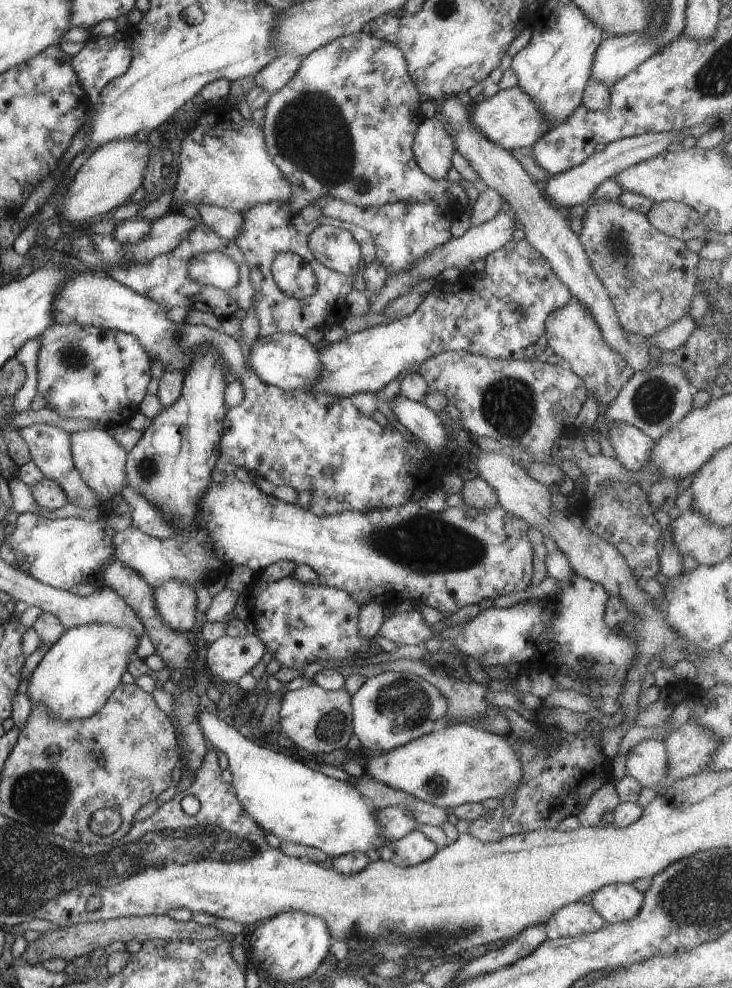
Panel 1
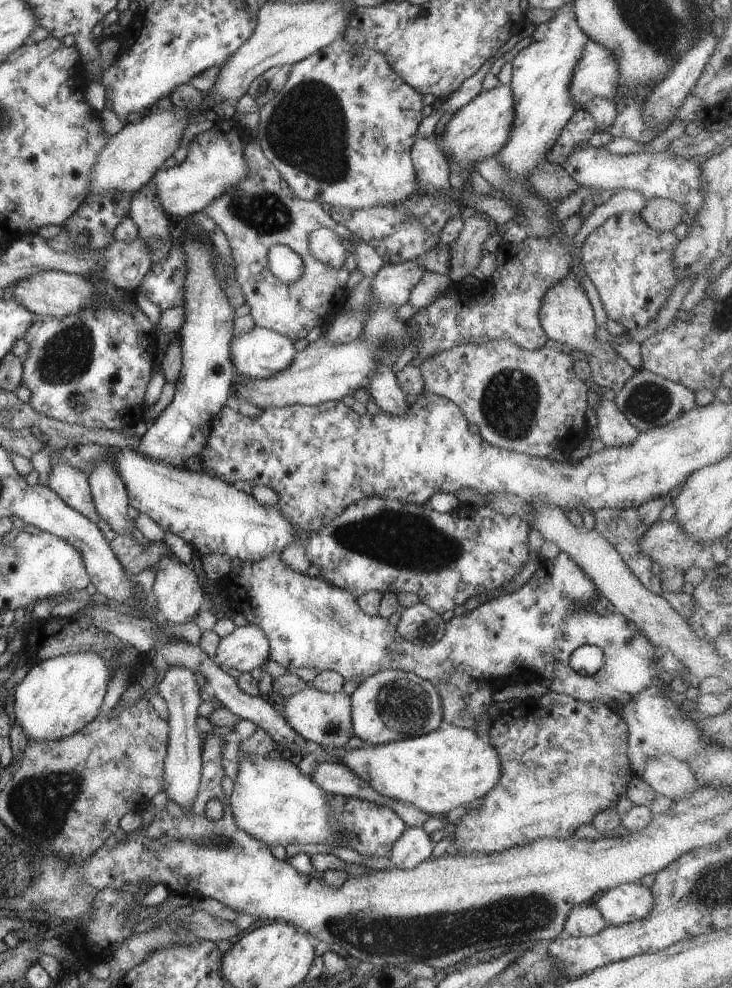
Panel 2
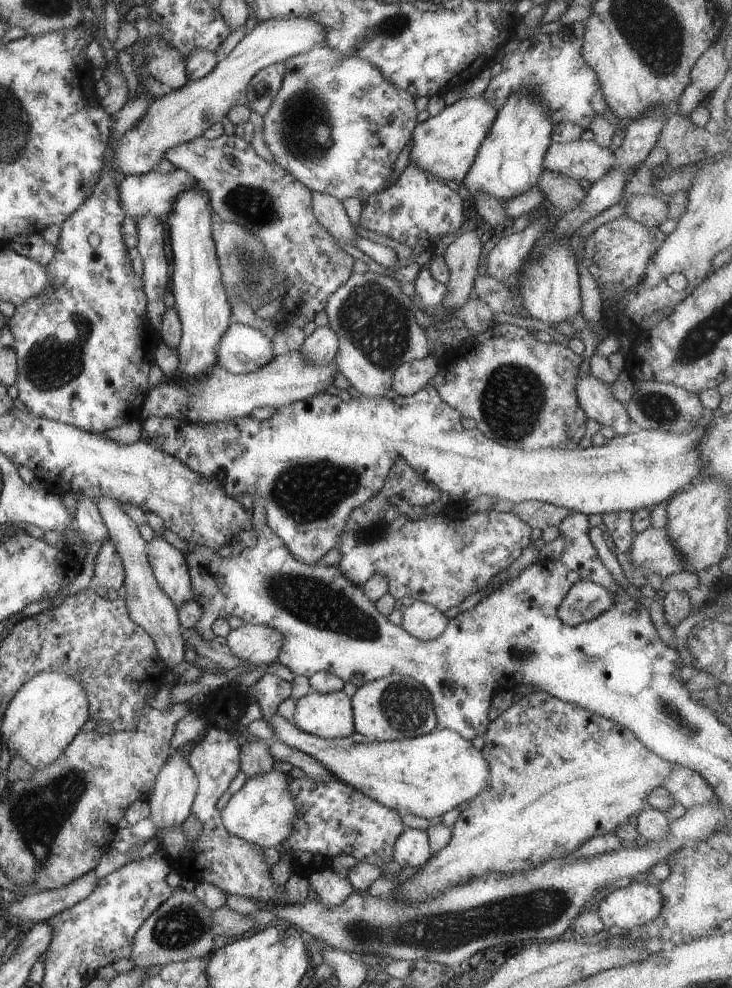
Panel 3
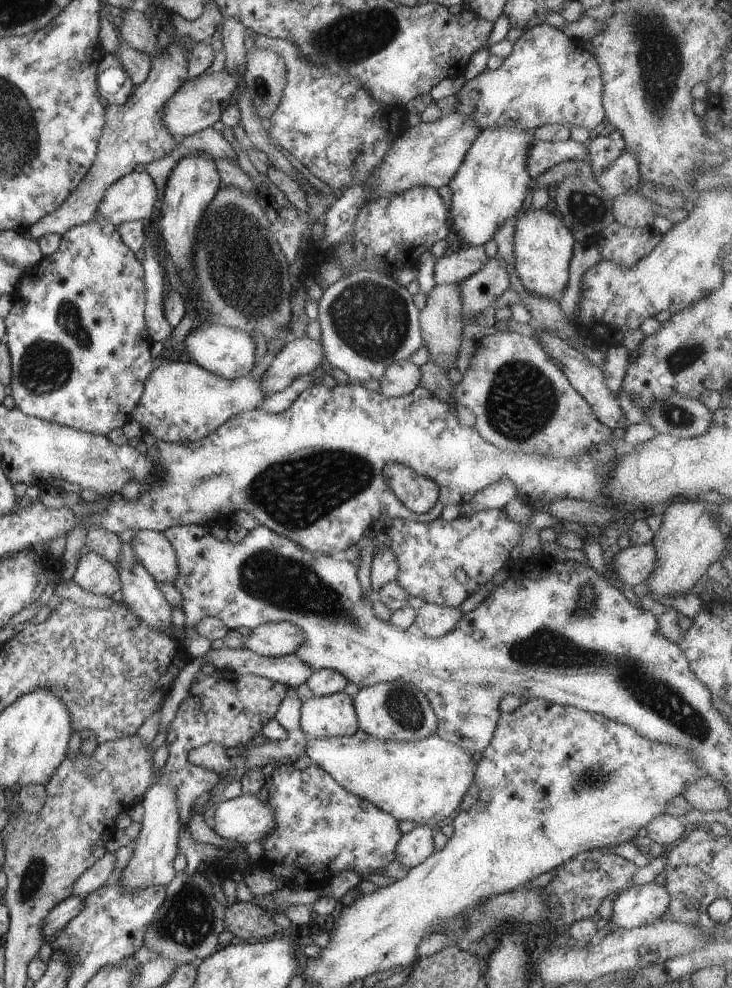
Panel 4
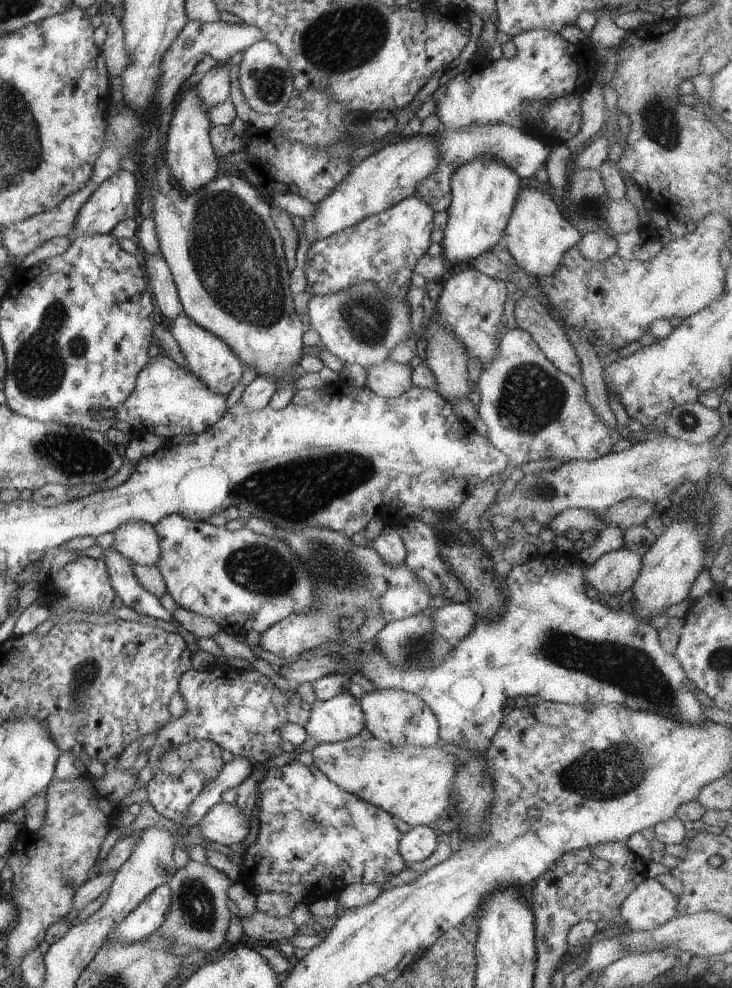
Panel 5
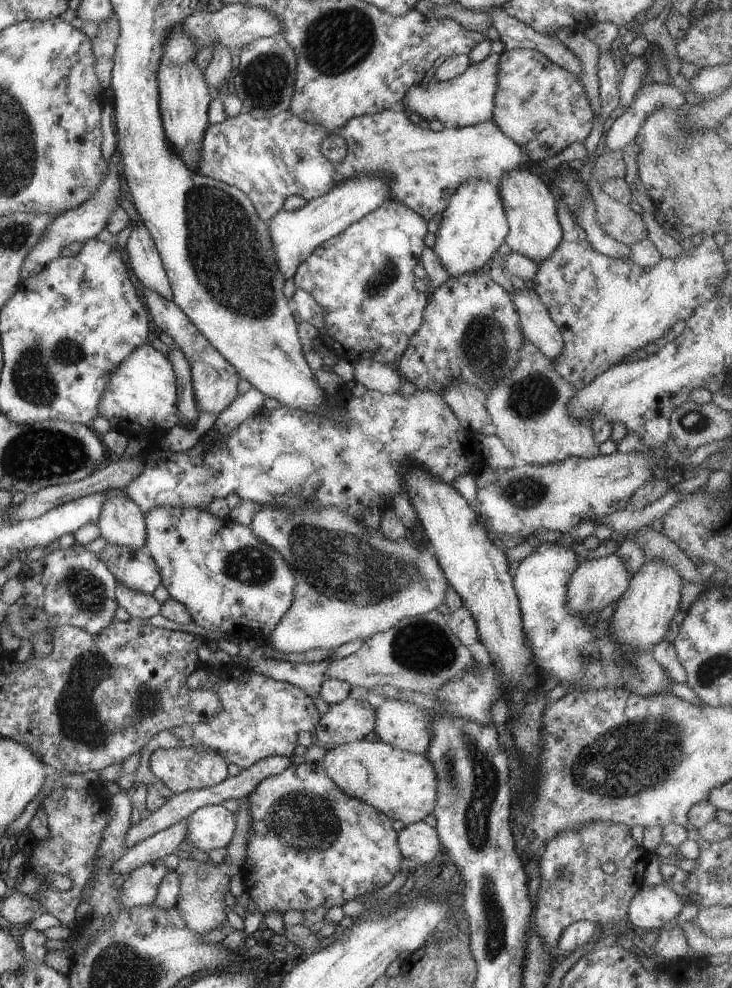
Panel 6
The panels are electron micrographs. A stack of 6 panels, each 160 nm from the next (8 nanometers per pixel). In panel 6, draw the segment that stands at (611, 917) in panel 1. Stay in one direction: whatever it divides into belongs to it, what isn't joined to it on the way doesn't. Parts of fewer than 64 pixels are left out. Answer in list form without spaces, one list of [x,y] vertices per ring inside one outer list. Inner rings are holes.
[[[643,884],[630,901],[627,918],[638,929],[660,931],[670,920],[677,918],[685,903],[668,885]]]

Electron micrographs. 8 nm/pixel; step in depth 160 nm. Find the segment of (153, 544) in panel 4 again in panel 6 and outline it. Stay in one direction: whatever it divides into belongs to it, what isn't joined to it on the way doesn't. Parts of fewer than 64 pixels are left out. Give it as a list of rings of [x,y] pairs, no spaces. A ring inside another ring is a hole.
[[[122,489],[106,490],[102,504],[102,516],[98,528],[108,544],[124,546],[132,552],[144,550],[146,546],[145,515],[132,500],[126,498]]]

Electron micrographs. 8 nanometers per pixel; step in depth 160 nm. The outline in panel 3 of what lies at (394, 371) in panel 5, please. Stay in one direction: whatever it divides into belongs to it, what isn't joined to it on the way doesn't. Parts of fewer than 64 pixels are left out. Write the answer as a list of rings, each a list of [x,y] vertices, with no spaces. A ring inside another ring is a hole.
[[[434,354],[403,363],[392,376],[392,390],[399,396],[410,397],[431,383],[438,373],[438,358]]]

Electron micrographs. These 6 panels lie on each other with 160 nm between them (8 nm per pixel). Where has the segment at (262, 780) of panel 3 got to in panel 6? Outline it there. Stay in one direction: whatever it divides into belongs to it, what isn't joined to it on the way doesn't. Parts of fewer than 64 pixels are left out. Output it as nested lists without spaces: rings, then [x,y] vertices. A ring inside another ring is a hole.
[[[206,805],[196,810],[187,820],[190,846],[204,853],[217,848],[230,849],[236,821],[234,813],[222,805]]]

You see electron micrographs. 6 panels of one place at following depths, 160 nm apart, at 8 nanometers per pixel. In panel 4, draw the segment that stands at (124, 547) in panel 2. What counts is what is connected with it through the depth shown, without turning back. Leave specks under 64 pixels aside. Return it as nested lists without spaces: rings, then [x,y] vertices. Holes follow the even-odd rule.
[[[90,552],[80,558],[72,580],[85,591],[102,598],[112,597],[121,590],[117,566],[102,558],[98,552]]]

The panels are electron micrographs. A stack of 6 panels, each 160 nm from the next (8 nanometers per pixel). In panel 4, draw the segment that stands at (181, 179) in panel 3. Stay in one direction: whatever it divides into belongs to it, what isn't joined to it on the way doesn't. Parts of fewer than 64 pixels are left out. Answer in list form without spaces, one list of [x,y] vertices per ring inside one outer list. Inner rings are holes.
[[[133,171],[107,189],[96,213],[118,227],[124,222],[149,223],[153,209],[160,206],[161,193],[152,176]]]

